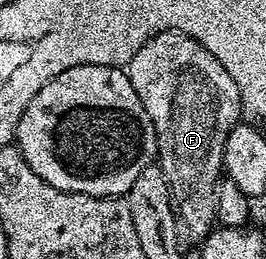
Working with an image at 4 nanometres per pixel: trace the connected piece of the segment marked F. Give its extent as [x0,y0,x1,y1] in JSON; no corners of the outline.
[125,32,243,242]

